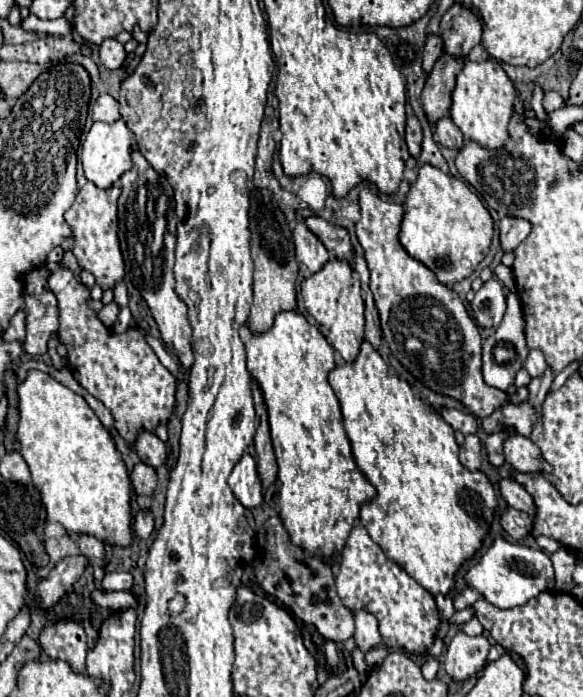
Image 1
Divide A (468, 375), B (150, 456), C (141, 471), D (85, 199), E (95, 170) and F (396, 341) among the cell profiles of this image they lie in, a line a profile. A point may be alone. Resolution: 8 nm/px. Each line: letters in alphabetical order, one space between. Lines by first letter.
A F
B
C
D
E

